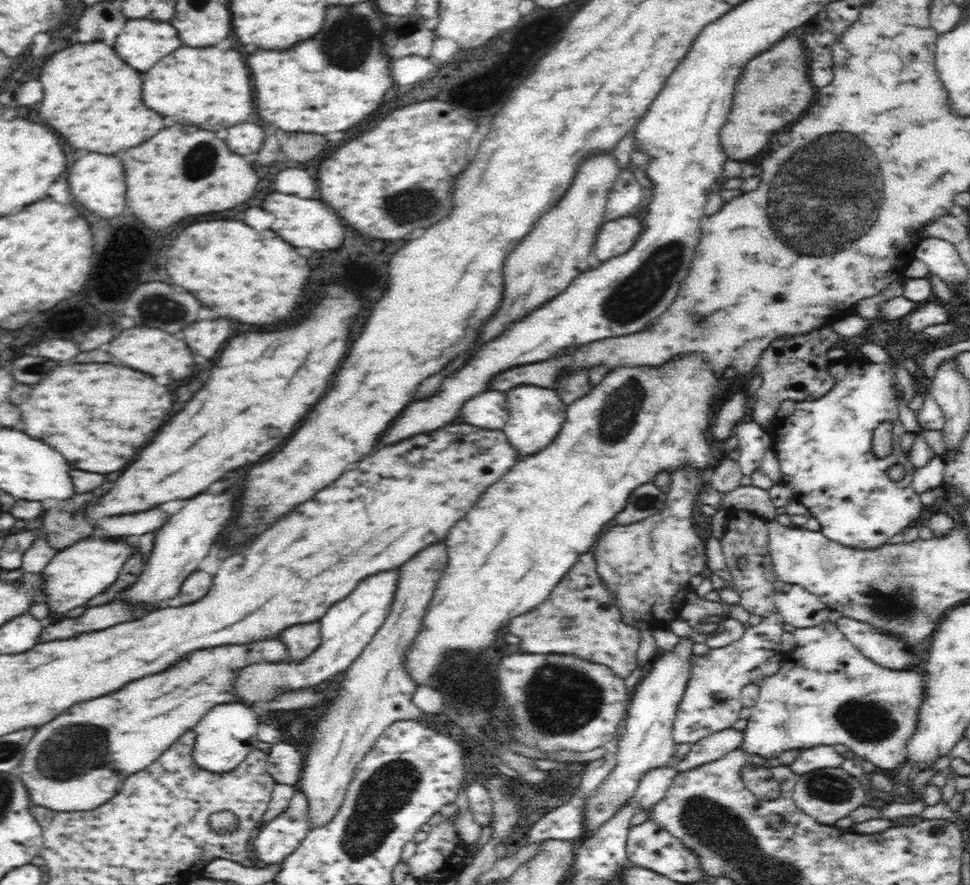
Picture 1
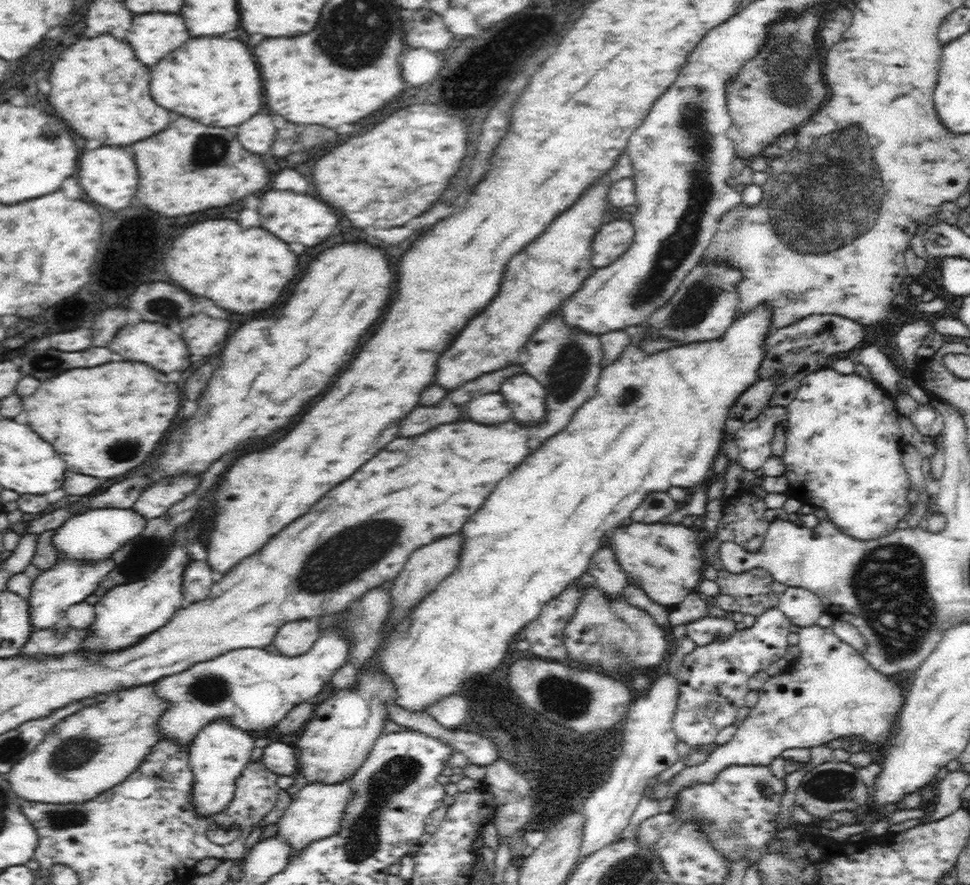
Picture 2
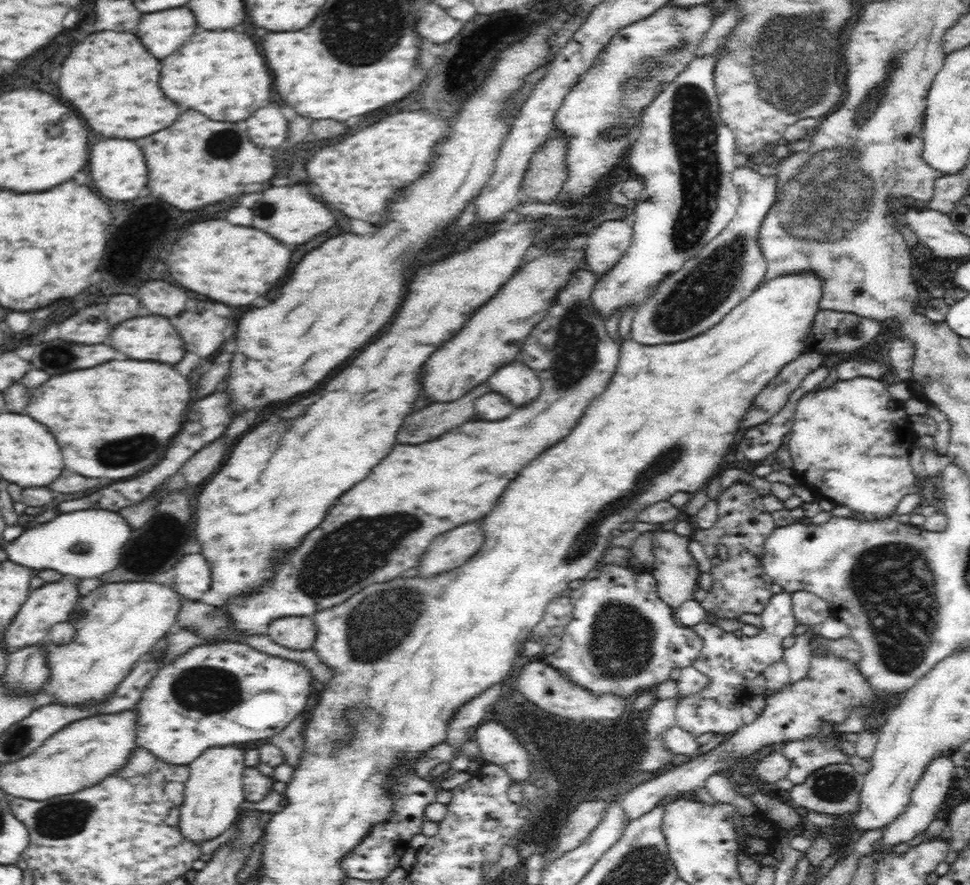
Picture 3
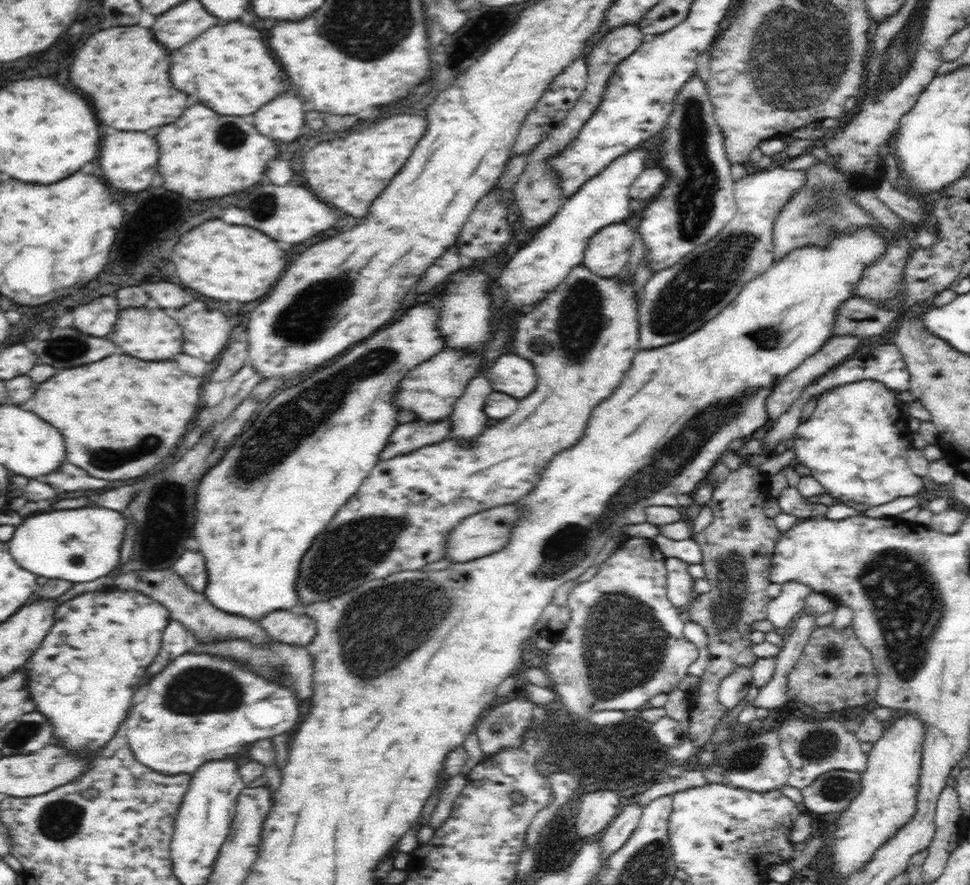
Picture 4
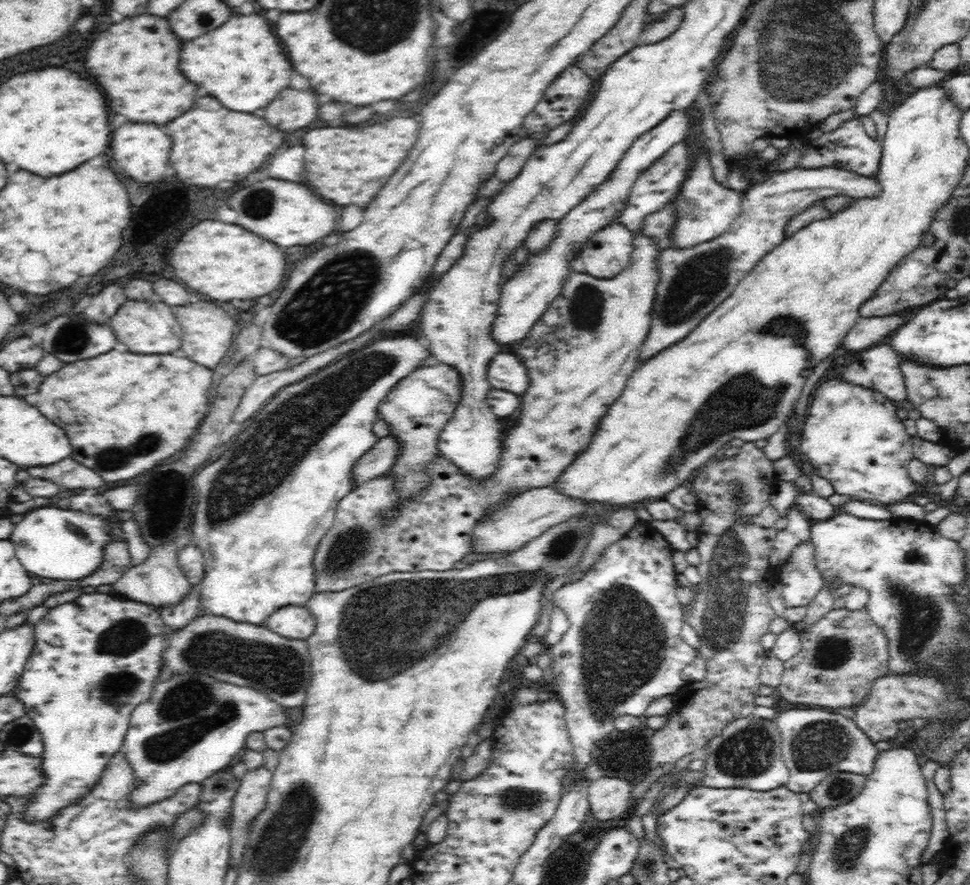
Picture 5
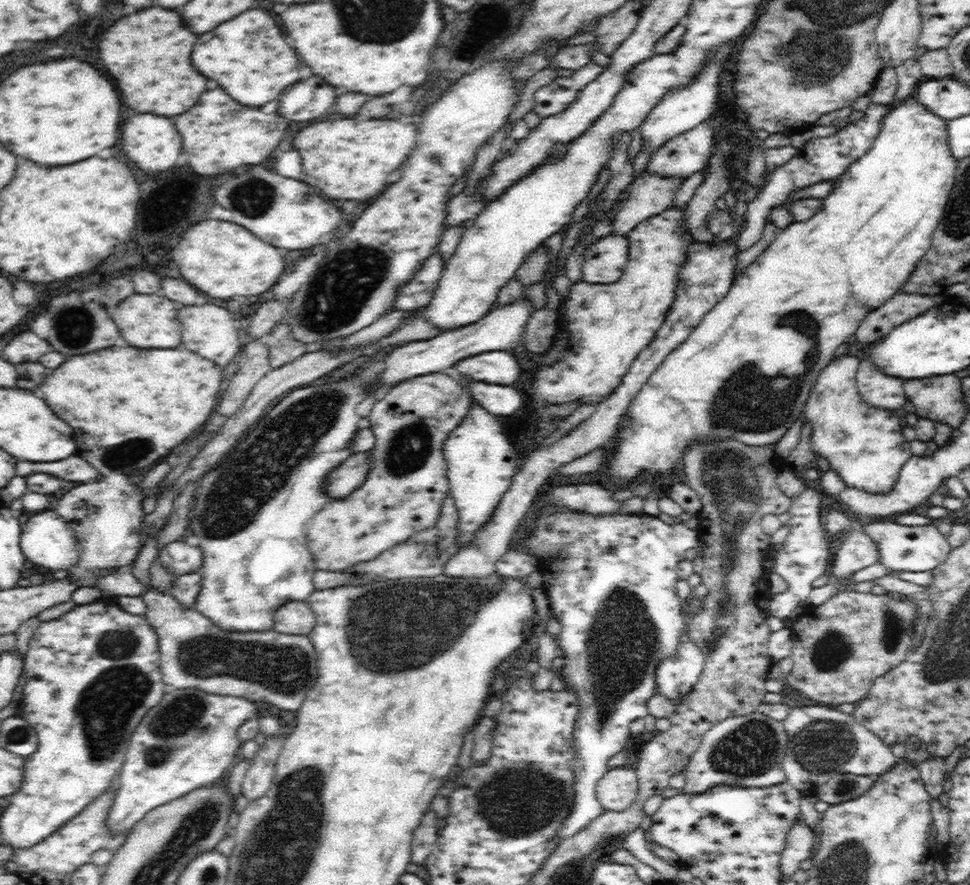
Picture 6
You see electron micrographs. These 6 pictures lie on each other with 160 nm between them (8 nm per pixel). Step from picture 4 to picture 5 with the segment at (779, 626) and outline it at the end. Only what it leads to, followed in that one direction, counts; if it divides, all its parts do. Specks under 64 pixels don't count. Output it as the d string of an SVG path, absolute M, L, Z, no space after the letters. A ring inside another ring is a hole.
M809 540L800 542L792 550L787 563L777 571L777 582L782 587L784 607L786 609L806 607L818 595L818 592L825 588L824 581L822 575L816 569L815 548Z

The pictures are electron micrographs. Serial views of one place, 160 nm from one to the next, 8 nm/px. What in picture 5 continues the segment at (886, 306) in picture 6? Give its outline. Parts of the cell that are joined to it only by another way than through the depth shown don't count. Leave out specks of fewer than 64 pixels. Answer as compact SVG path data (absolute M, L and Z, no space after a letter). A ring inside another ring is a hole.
M896 312L890 316L860 317L842 339L841 348L846 351L863 350L879 344L886 334L890 334L890 330L898 328L904 322L900 313Z

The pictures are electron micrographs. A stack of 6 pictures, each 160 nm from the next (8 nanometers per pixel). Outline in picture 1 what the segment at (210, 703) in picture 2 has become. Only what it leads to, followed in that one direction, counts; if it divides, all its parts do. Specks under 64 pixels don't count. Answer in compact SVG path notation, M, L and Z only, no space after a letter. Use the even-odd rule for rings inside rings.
M400 568L378 572L374 576L368 576L362 580L350 596L344 600L332 604L326 615L319 620L321 624L320 647L306 660L302 662L256 662L250 666L244 666L236 672L236 678L232 682L232 691L236 695L236 704L244 704L249 708L258 708L258 704L268 704L278 693L315 687L330 680L338 672L344 672L360 656L368 644L372 642L376 632L384 624L386 617L390 615Z

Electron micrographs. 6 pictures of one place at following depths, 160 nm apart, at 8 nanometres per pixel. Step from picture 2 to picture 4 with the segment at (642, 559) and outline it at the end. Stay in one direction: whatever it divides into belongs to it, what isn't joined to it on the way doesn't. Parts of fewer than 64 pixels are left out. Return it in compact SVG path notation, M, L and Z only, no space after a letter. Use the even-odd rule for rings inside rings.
M674 557L665 558L668 601L676 607L686 609L694 600L695 579L688 572L689 565L684 560Z

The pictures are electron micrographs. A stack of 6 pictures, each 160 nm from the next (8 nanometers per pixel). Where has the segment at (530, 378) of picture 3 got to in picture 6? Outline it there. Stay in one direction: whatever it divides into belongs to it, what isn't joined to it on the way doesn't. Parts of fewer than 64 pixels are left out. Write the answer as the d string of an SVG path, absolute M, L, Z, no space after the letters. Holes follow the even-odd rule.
M509 351L482 352L456 362L454 366L462 375L474 381L501 386L514 386L520 378L518 359Z

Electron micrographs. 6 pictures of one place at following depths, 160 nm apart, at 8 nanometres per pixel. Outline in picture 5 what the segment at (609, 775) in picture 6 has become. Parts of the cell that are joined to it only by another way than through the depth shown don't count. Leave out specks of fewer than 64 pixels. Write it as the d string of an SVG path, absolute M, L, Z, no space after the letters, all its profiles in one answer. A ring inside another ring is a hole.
M600 777L589 784L591 815L600 822L626 815L631 800L631 784L621 778Z

